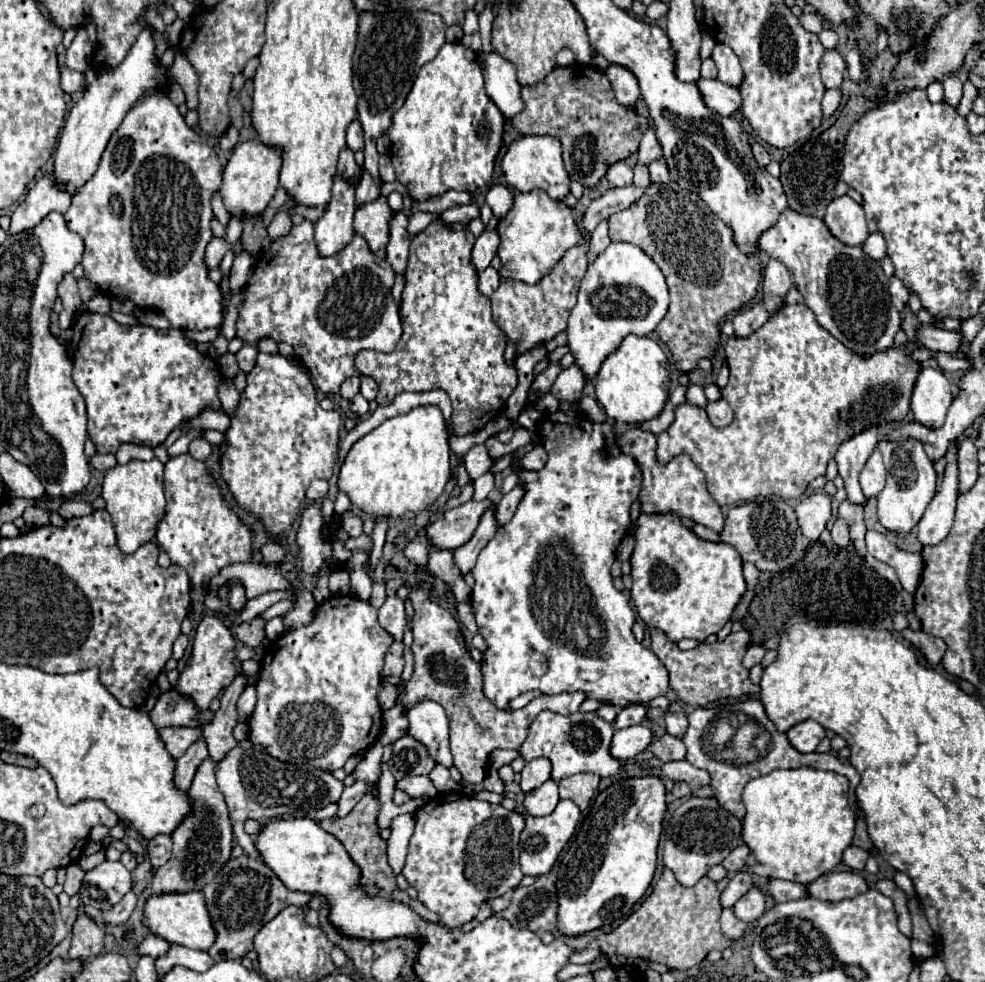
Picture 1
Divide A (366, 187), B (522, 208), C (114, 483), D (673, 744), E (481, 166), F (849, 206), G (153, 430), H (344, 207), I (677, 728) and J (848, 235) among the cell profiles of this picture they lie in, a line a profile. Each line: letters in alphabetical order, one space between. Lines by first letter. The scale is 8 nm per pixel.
A
B
C
D
E
F J
G
H
I

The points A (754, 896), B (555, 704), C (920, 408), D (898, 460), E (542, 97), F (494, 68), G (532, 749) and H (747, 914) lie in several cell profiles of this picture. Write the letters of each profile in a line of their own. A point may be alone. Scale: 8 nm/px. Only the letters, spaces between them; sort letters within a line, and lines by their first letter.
A H
B
C
D
E
F
G

